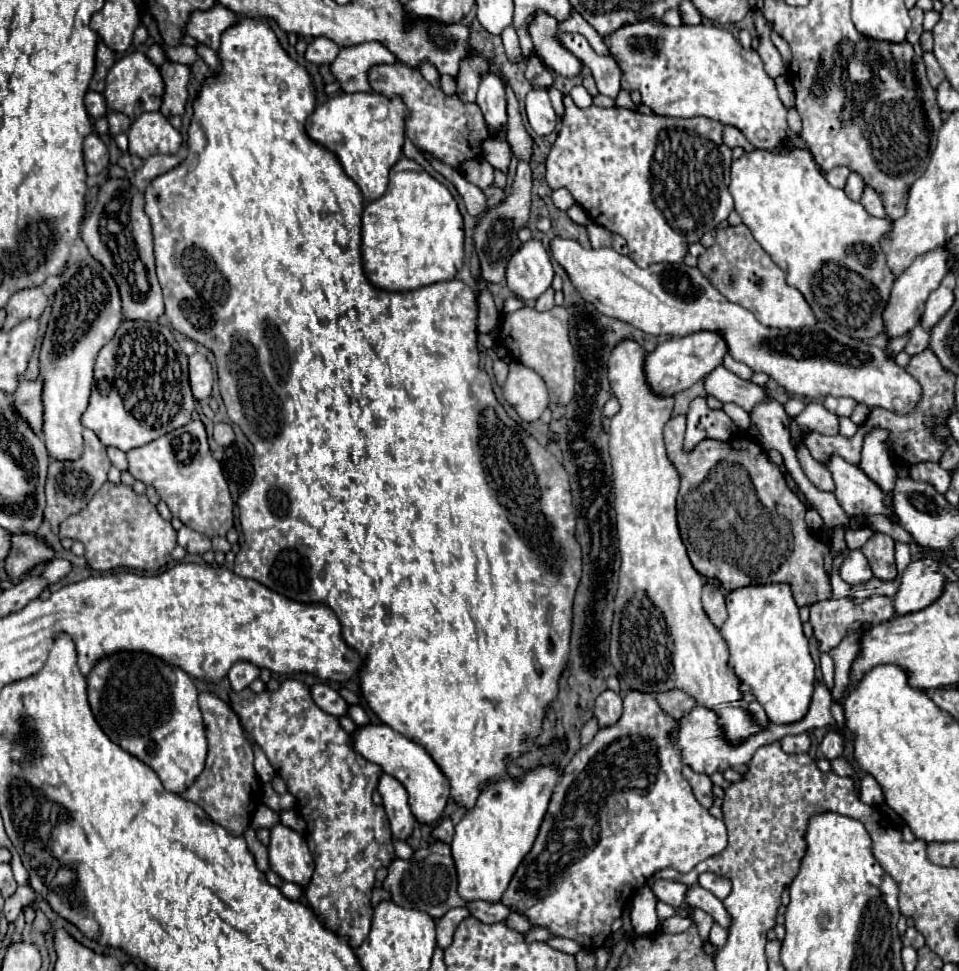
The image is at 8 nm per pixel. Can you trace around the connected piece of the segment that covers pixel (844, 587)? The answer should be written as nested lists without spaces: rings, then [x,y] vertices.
[[[844,549],[842,553],[838,553],[836,557],[834,557],[834,561],[832,561],[832,591],[834,591],[834,597],[836,599],[842,599],[842,597],[850,597],[852,593],[854,593],[854,589],[852,589],[852,585],[850,583],[846,583],[842,577],[840,577],[840,565],[844,563],[844,559],[848,557],[848,549]]]

